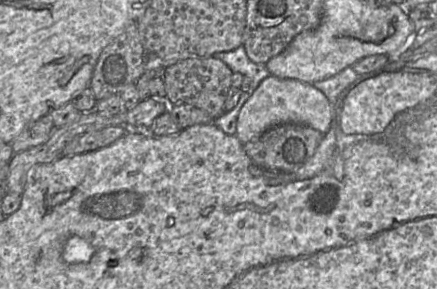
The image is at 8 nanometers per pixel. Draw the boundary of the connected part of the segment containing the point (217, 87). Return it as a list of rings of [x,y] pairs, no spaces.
[[[213,56],[195,57],[167,66],[163,68],[161,75],[168,104],[195,106],[208,112],[213,118],[217,118],[224,112],[224,103],[231,87],[233,71],[223,61]]]

